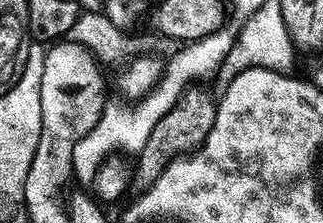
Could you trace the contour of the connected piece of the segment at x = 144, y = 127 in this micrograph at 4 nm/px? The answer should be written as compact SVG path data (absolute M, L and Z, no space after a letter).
M216 32L204 39L189 42L180 53L168 59L163 66L163 72L160 80L150 90L149 93L139 98L130 105L111 104L105 108L101 119L94 126L91 133L82 137L74 145L73 157L73 178L78 182L91 186L94 182L98 169L105 163L107 157L115 156L117 153L126 155L136 155L146 144L150 132L156 126L156 123L174 108L185 91L195 83L202 83L204 79L211 80L219 71L219 67L224 61L228 51L231 49L233 36L231 34Z

